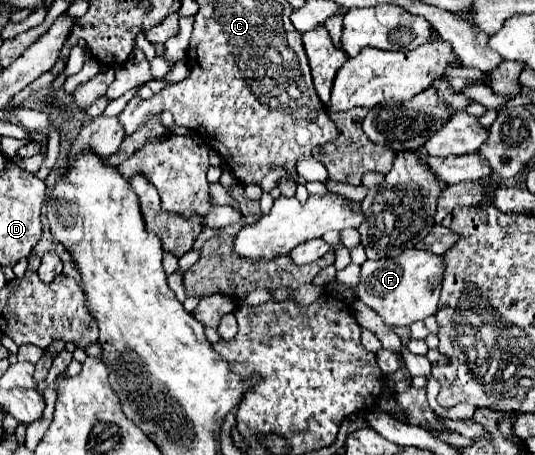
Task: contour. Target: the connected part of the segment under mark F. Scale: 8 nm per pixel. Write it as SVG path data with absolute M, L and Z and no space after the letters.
M406 249L396 259L378 259L366 261L362 265L362 275L358 283L360 301L372 307L386 325L404 325L408 327L414 321L426 319L438 311L440 283L442 283L442 257L418 249Z

